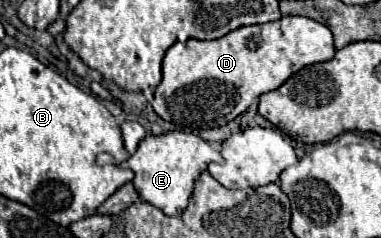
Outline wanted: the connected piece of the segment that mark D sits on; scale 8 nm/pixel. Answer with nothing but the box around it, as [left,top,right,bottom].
[152,17,334,131]

